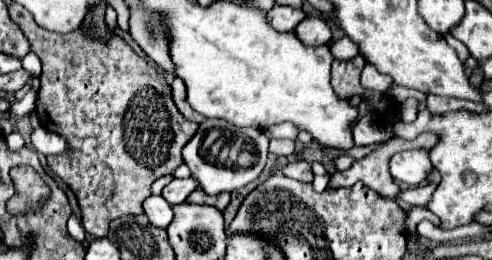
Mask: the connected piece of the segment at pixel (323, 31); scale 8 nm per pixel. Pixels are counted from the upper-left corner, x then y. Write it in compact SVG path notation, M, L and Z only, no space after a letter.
M306 16L298 26L296 26L296 36L304 46L322 46L330 42L330 28L322 18L310 18Z

